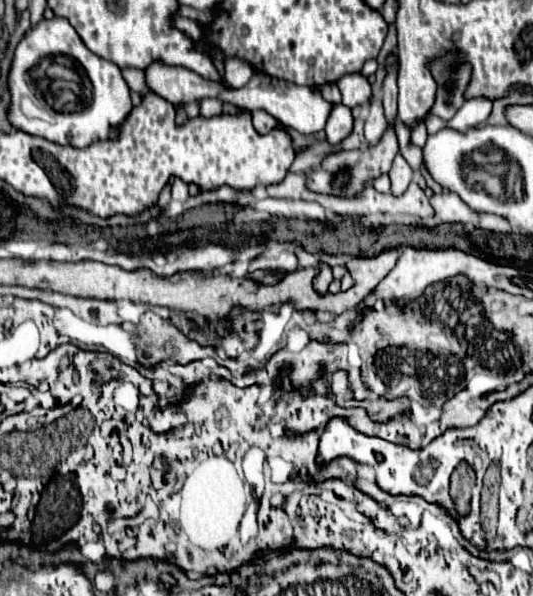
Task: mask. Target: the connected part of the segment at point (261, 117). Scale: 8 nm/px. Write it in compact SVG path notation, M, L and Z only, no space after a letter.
M252 111L252 125L258 133L262 133L262 135L270 133L276 127L276 123L278 121L272 115L268 115L266 111Z

